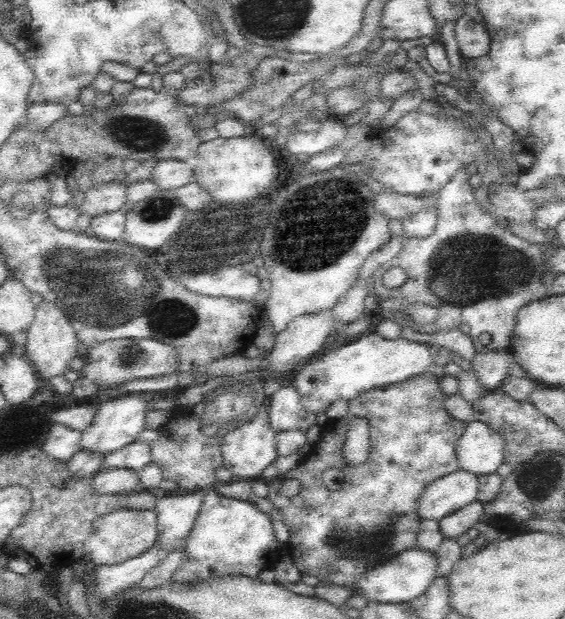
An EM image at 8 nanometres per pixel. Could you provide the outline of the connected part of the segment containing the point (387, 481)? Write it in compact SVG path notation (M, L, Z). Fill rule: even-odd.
M430 369L417 376L410 377L402 383L376 388L354 397L348 401L348 414L363 417L370 426L370 446L368 457L356 465L348 464L344 458L344 444L347 437L346 418L328 418L322 426L321 437L302 453L300 463L290 471L278 475L278 479L268 483L268 499L272 501L276 517L289 529L289 539L285 551L302 575L312 575L326 579L334 585L345 586L353 591L357 589L357 579L367 569L386 561L394 554L414 547L418 533L420 516L418 515L418 498L424 488L449 473L459 470L456 457L456 442L464 433L467 422L454 419L444 409L444 392L440 387L438 376ZM326 469L340 469L344 473L341 489L330 491L322 482L322 473ZM288 479L298 479L300 489L293 497L284 496L280 487ZM340 559L352 559L354 573L338 571Z

